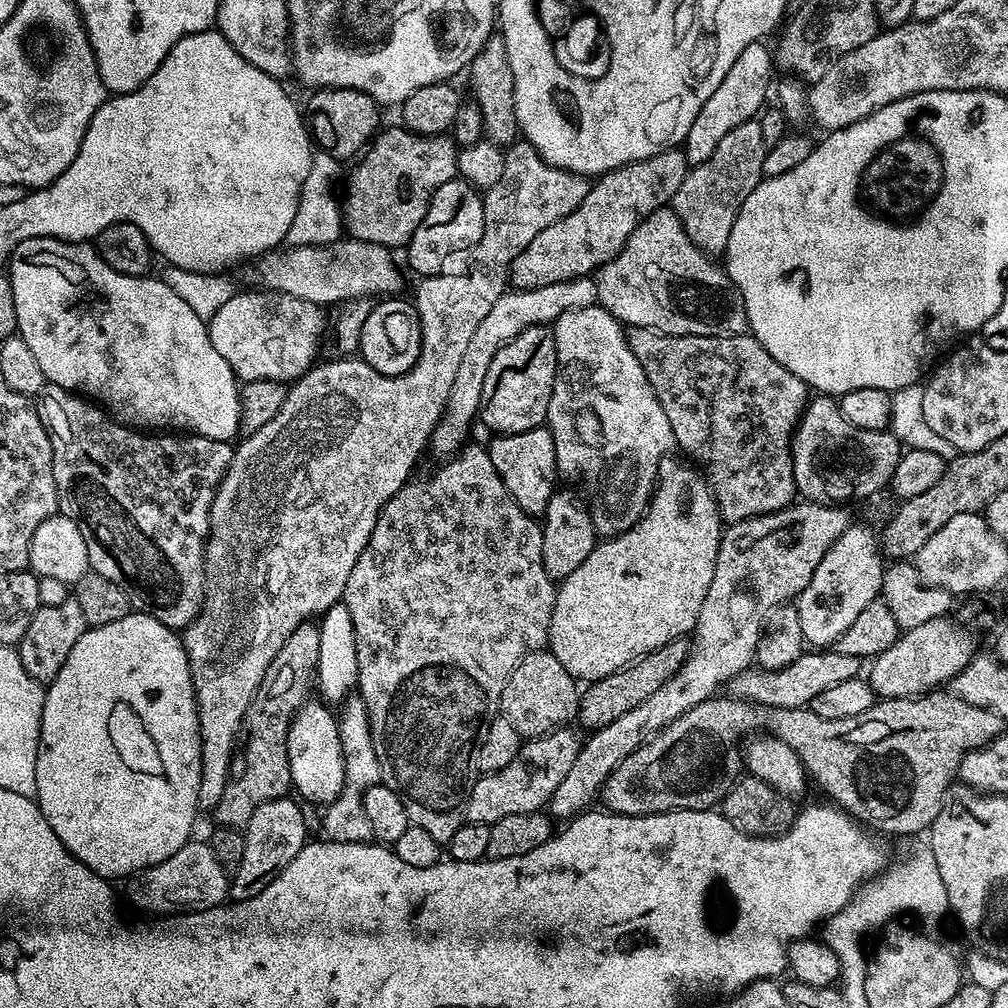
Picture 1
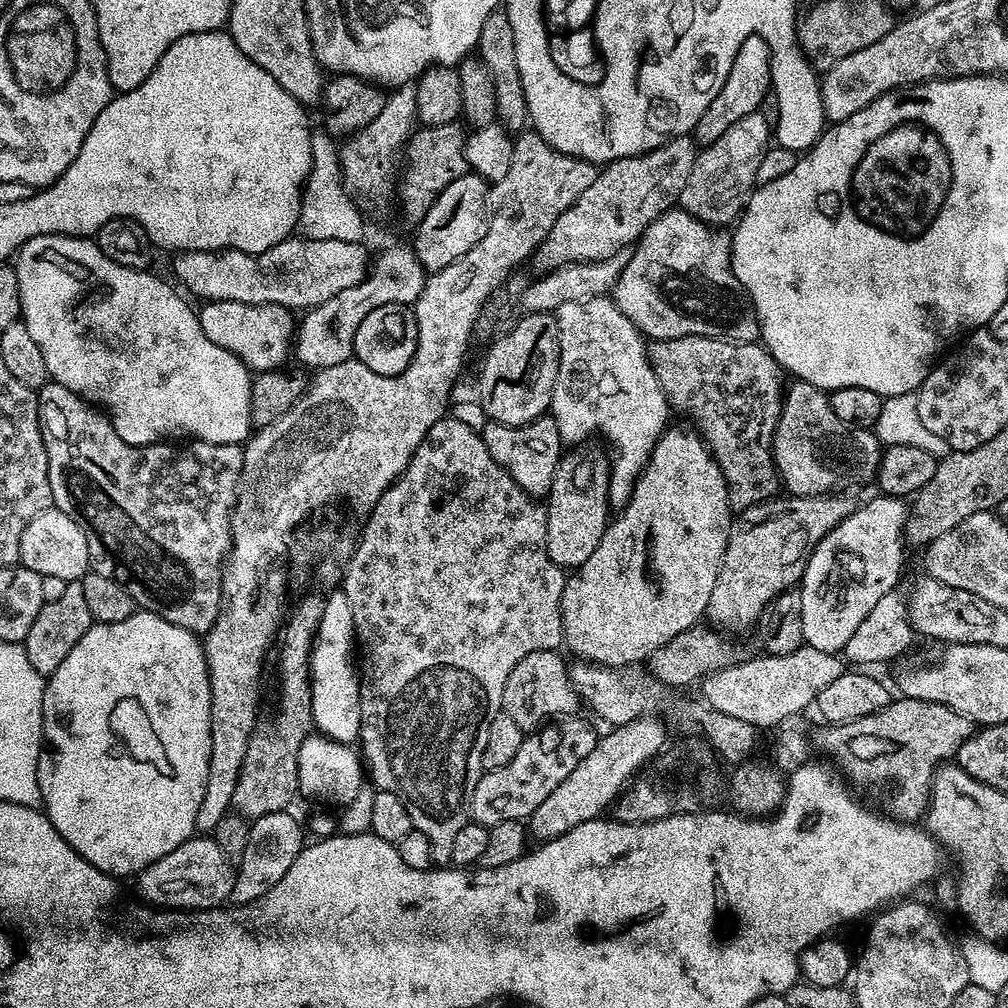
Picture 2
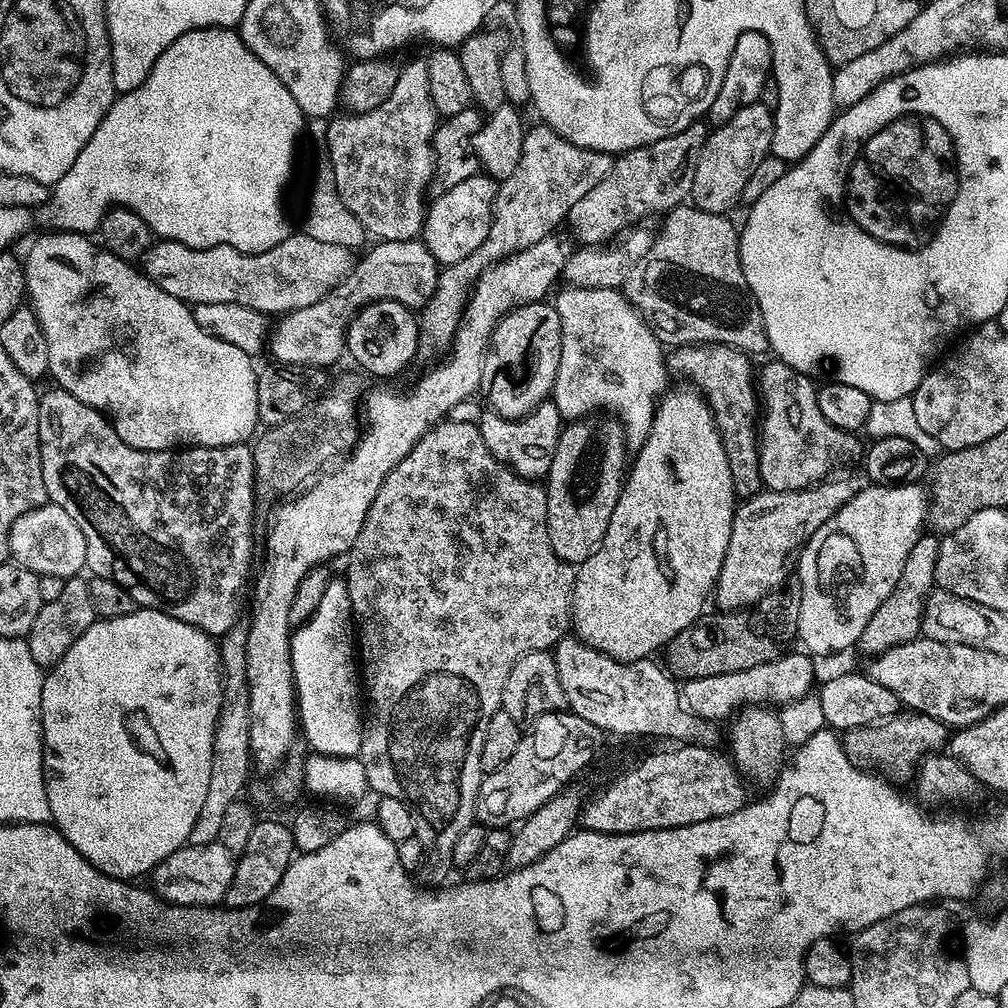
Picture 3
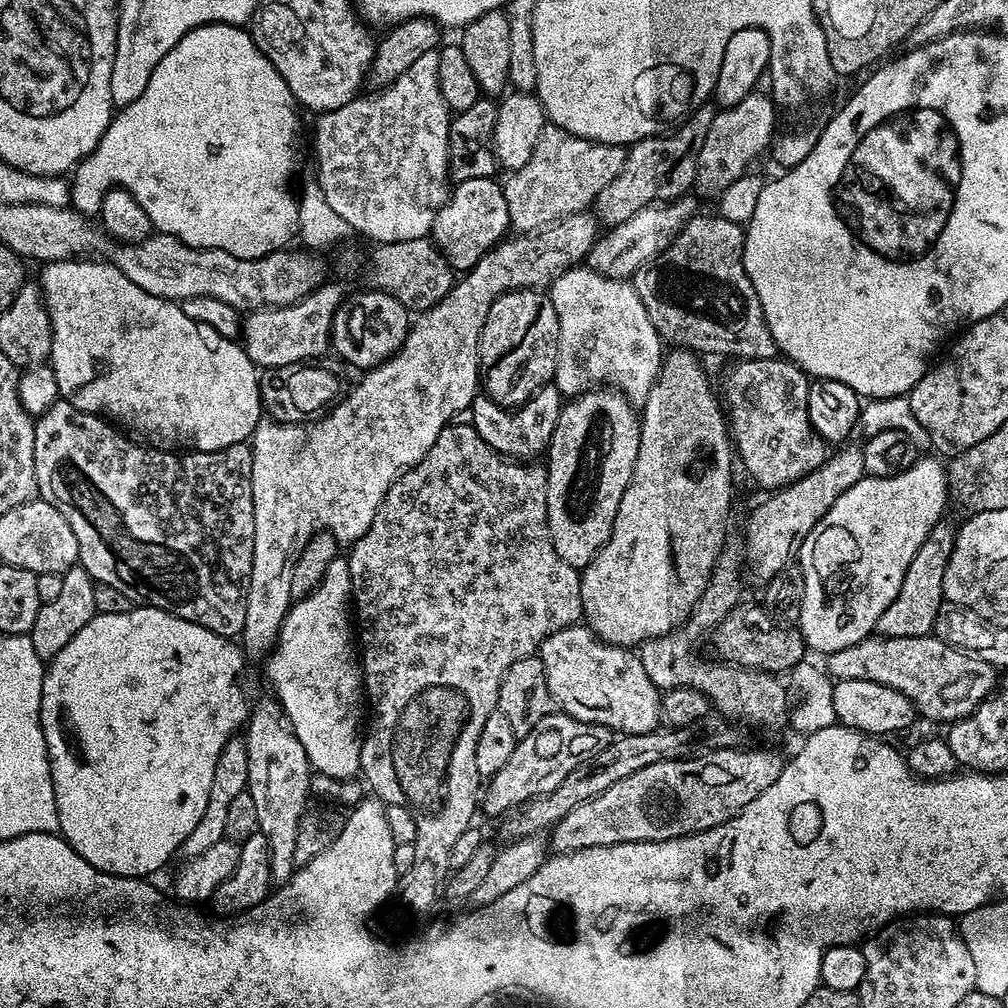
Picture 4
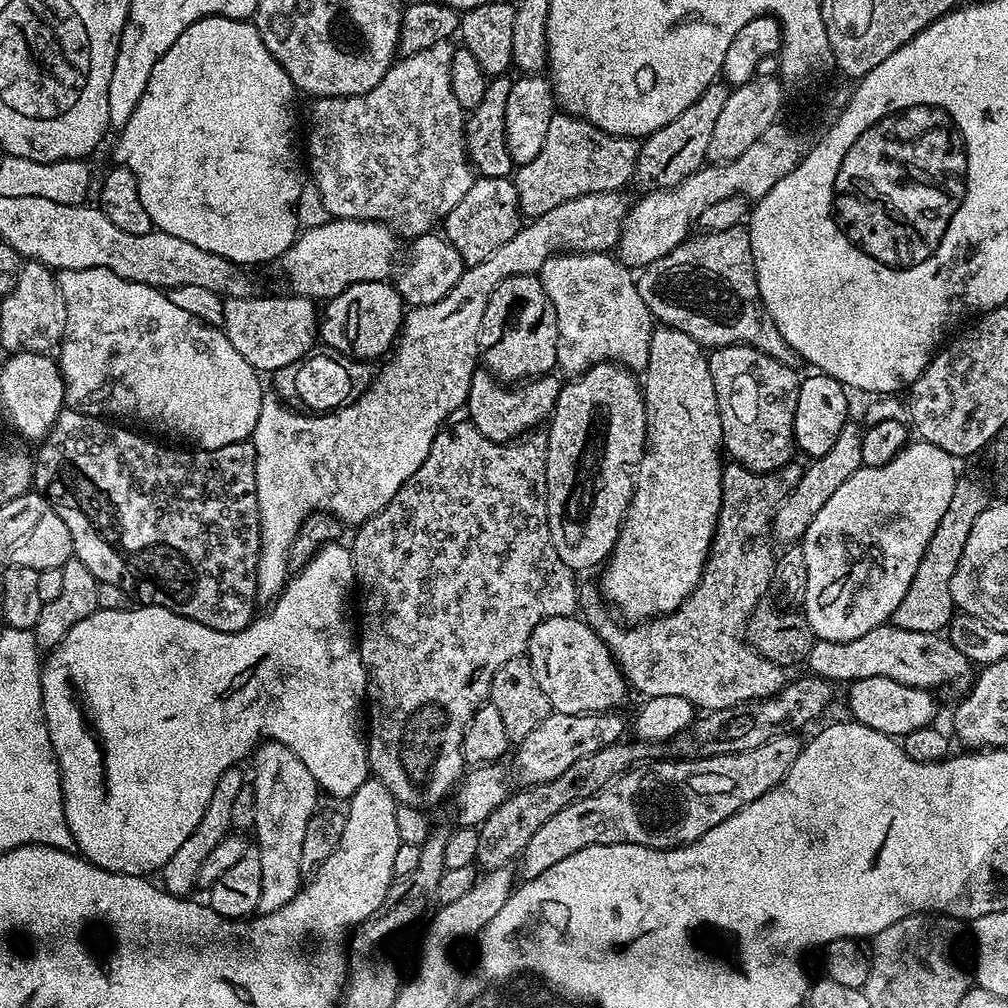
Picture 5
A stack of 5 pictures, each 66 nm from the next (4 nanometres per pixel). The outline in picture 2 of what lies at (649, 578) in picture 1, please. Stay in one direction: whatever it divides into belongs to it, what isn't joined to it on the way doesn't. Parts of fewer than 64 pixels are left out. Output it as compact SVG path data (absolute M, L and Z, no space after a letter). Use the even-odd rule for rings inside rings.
M675 426L669 427L654 446L650 454L648 464L640 473L636 480L636 486L632 491L632 498L625 508L619 509L620 516L611 521L608 529L602 534L598 542L598 550L582 562L580 568L575 569L565 579L564 593L562 594L562 626L564 627L564 644L566 648L576 655L581 661L589 664L602 664L606 668L627 668L639 665L647 661L658 646L666 646L670 638L682 634L688 628L697 627L701 623L702 617L707 613L710 594L714 594L714 582L718 582L718 574L722 566L722 558L726 554L726 542L730 538L730 530L734 523L734 509L728 502L728 483L718 466L718 462L712 457L712 452L708 445L704 443L699 432L687 430L683 432Z

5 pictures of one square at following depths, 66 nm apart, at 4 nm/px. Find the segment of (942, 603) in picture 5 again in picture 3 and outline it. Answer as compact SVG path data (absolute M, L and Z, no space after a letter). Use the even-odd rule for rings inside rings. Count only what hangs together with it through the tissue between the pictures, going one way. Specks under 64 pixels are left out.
M924 534L918 542L914 542L914 547L906 558L906 566L902 566L902 578L898 578L886 602L882 602L878 610L874 610L874 618L870 618L870 622L866 622L866 630L862 630L858 648L859 651L865 652L865 657L877 656L894 646L917 639L921 635L924 627L924 607L937 587L936 563L940 541L939 535Z

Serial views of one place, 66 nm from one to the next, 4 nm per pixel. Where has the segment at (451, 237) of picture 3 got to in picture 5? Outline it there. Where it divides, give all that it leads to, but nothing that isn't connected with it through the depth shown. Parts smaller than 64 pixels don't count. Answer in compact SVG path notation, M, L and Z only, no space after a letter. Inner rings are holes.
M480 176L473 179L470 190L466 190L462 197L462 202L458 202L458 206L454 206L454 210L450 210L450 214L444 217L442 235L450 242L450 246L454 246L454 250L458 250L465 265L471 266L486 262L486 258L490 258L490 254L494 254L498 246L510 242L510 238L514 238L521 227L522 213L515 183L506 176Z

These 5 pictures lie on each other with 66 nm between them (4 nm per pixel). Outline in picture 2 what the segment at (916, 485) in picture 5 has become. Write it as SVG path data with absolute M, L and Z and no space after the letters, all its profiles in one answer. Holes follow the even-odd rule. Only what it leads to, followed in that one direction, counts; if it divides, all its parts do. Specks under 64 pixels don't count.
M876 494L873 500L861 503L854 510L854 514L850 514L842 522L838 522L838 526L834 526L834 530L830 530L830 534L826 534L818 542L818 546L812 552L808 564L804 567L804 578L800 581L798 587L802 594L802 634L804 635L804 644L814 650L822 650L823 652L843 653L846 642L850 642L850 634L854 634L854 630L858 630L860 625L866 618L866 614L870 614L870 609L882 599L882 594L890 594L897 587L896 584L900 580L900 571L904 568L904 551L906 545L904 542L904 527L908 521L909 505L905 503L899 496L885 496Z

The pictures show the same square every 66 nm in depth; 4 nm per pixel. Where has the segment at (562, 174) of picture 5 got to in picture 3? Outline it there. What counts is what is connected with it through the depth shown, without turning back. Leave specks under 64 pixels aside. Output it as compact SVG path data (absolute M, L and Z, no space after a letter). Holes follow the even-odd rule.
M536 122L533 128L531 125L524 133L522 158L518 162L518 167L514 169L514 174L510 174L510 178L499 181L496 189L496 202L492 205L492 225L490 234L486 234L486 242L482 242L482 246L478 246L478 250L474 250L474 254L462 258L462 262L447 265L441 271L436 292L419 313L418 320L422 325L420 348L424 350L426 348L447 349L453 338L456 337L460 320L464 316L464 305L467 304L468 297L482 273L496 261L504 260L518 250L526 250L526 246L534 246L534 242L553 235L559 229L556 227L567 221L568 211L572 209L574 202L578 202L578 198L586 198L587 192L594 190L594 186L598 186L598 182L602 182L602 178L606 178L606 174L610 174L613 163L613 157L609 153L574 146L574 142L566 142L566 138L562 138L546 123Z

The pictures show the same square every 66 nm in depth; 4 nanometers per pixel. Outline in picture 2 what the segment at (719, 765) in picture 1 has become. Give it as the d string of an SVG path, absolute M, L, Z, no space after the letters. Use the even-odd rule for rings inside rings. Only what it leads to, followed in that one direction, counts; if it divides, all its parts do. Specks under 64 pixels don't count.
M907 698L893 699L886 705L885 708L878 710L874 714L870 714L866 718L858 718L857 720L842 722L841 724L825 723L820 727L824 728L818 729L816 734L814 732L815 747L817 744L817 746L820 747L826 755L832 756L828 758L830 758L831 763L834 765L836 771L840 773L841 777L843 777L843 779L847 781L847 783L851 785L851 787L855 789L855 791L859 793L861 797L869 796L869 798L873 800L871 803L875 805L875 807L879 809L883 815L901 822L919 821L919 816L921 819L921 817L927 813L928 800L932 796L932 778L935 776L937 768L939 768L941 764L951 761L953 757L955 757L956 751L962 746L962 742L966 742L966 738L971 736L974 731L974 725L971 720L968 720L962 714L958 714L954 710L950 710L946 706L935 704L934 702L922 702L921 700L910 700Z

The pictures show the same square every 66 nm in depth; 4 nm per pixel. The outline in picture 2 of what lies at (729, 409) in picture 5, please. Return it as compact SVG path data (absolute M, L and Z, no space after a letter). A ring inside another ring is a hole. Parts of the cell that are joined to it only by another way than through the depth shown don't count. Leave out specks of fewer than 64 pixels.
M793 379L787 385L772 443L772 456L785 493L826 496L835 493L841 485L871 485L882 467L882 445L875 431L842 422L838 414L834 414L828 397L825 389L815 388L805 380ZM840 480L844 484L840 484Z

